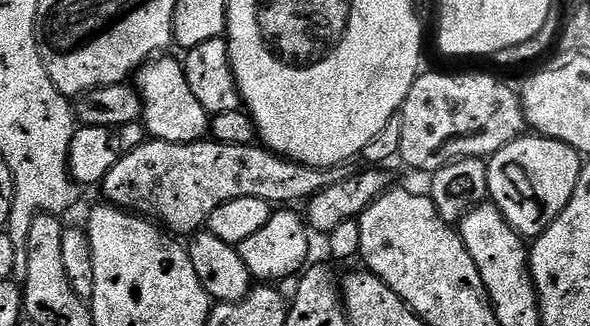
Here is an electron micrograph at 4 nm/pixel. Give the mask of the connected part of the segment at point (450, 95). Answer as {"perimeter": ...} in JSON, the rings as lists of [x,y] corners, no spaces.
{"perimeter":[[[421,72],[398,116],[402,119],[399,160],[425,175],[467,157],[491,158],[526,129],[521,94],[484,73]]]}

